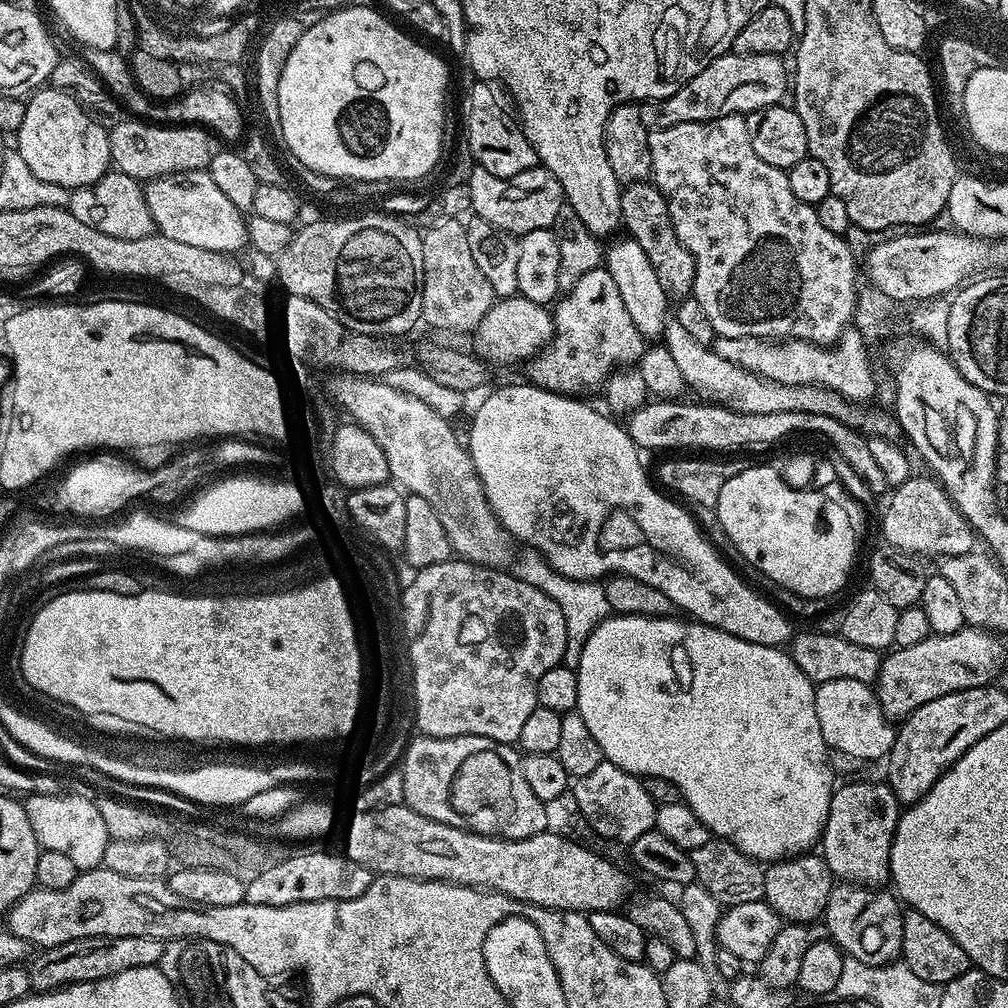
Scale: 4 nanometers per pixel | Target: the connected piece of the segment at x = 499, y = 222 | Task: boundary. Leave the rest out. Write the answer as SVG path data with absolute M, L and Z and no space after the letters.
M479 166L473 167L467 186L470 192L471 211L492 227L511 233L519 238L530 234L530 230L552 228L559 218L559 211L566 207L564 191L547 168L535 166L525 174L509 179L495 177L490 171Z

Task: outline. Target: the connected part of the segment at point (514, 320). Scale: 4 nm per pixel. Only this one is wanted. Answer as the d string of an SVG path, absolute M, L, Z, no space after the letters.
M519 294L497 299L492 309L478 322L474 329L476 336L475 355L485 361L498 364L527 362L549 347L554 335L554 316L545 305L530 302L530 298Z

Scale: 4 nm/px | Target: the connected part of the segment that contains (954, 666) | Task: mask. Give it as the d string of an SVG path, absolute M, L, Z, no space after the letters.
M965 626L954 634L933 634L914 646L889 651L881 659L880 672L874 681L882 710L889 718L903 718L918 710L918 706L942 698L942 694L991 685L1005 667L1003 643L1005 641L993 631Z

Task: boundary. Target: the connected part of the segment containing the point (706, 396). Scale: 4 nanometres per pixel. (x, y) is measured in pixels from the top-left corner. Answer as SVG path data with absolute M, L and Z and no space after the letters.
M669 318L665 322L662 347L670 350L670 355L674 357L678 370L682 370L685 385L702 395L699 397L705 401L719 402L738 412L750 414L778 414L779 412L826 414L859 426L869 437L892 438L897 435L898 425L889 413L887 416L884 412L868 412L864 416L863 410L860 409L863 407L853 406L844 397L828 388L817 388L815 384L779 384L773 380L767 380L764 376L759 376L757 372L751 372L742 366L734 366L734 362L726 362L711 347L689 335L685 327L674 318Z

